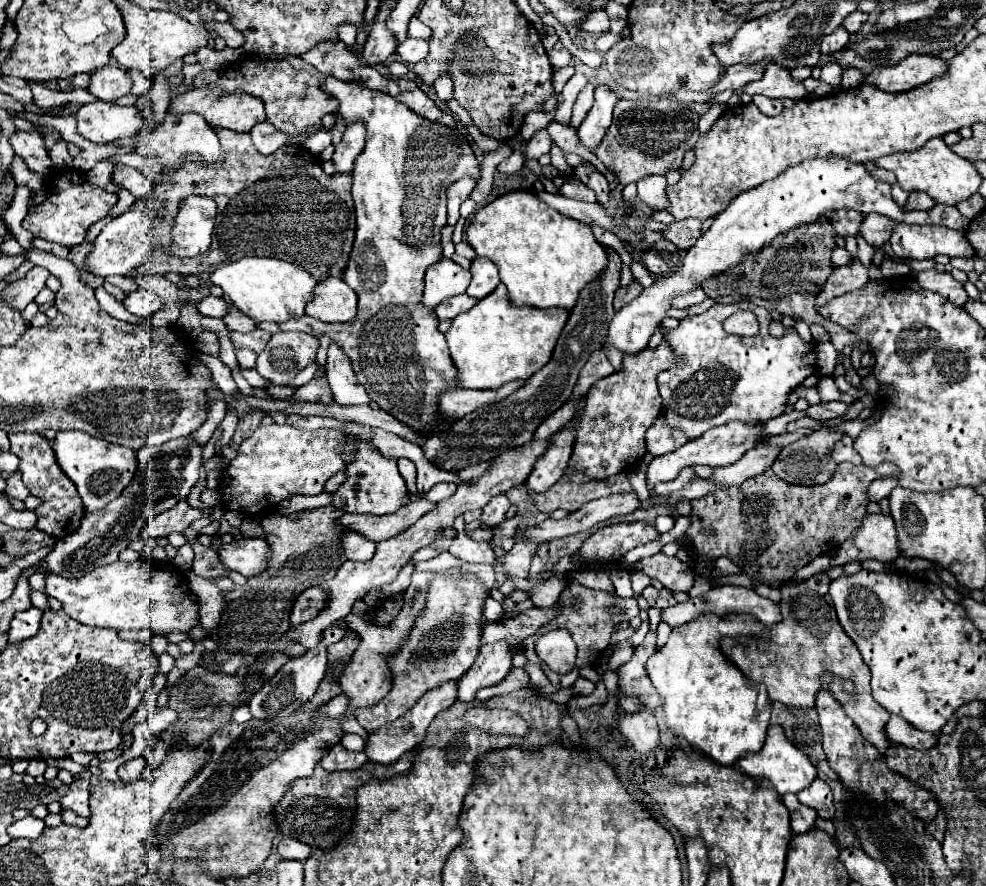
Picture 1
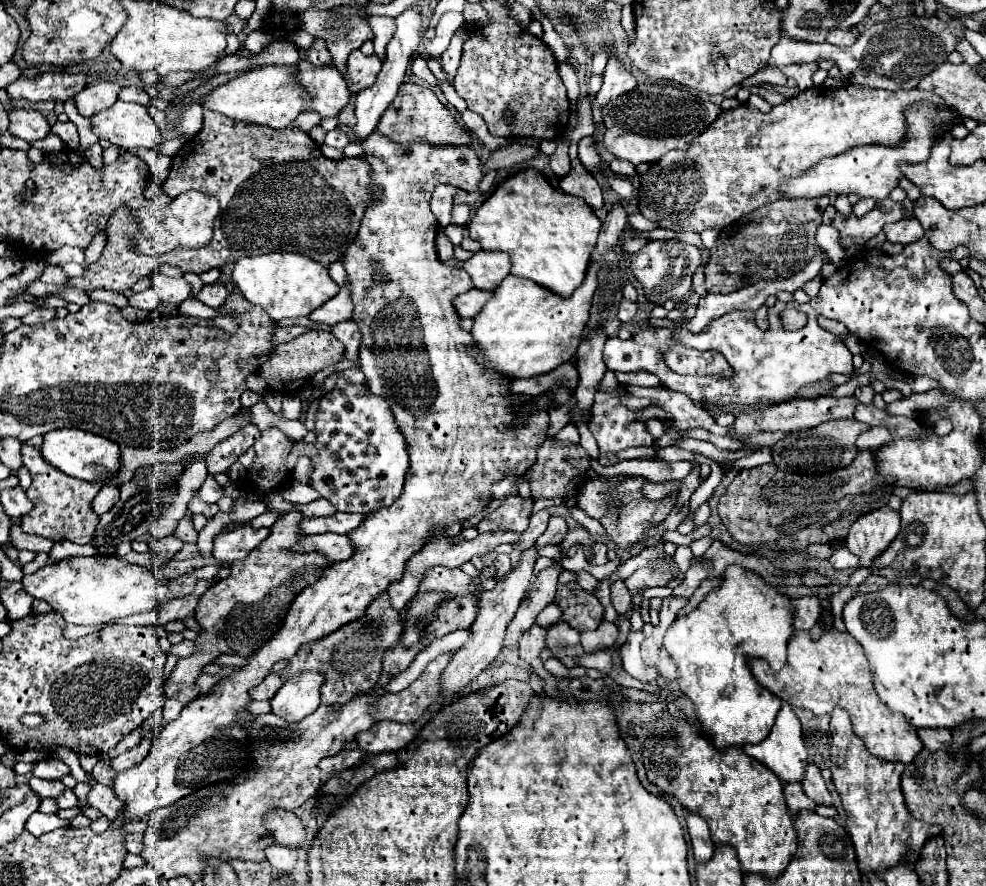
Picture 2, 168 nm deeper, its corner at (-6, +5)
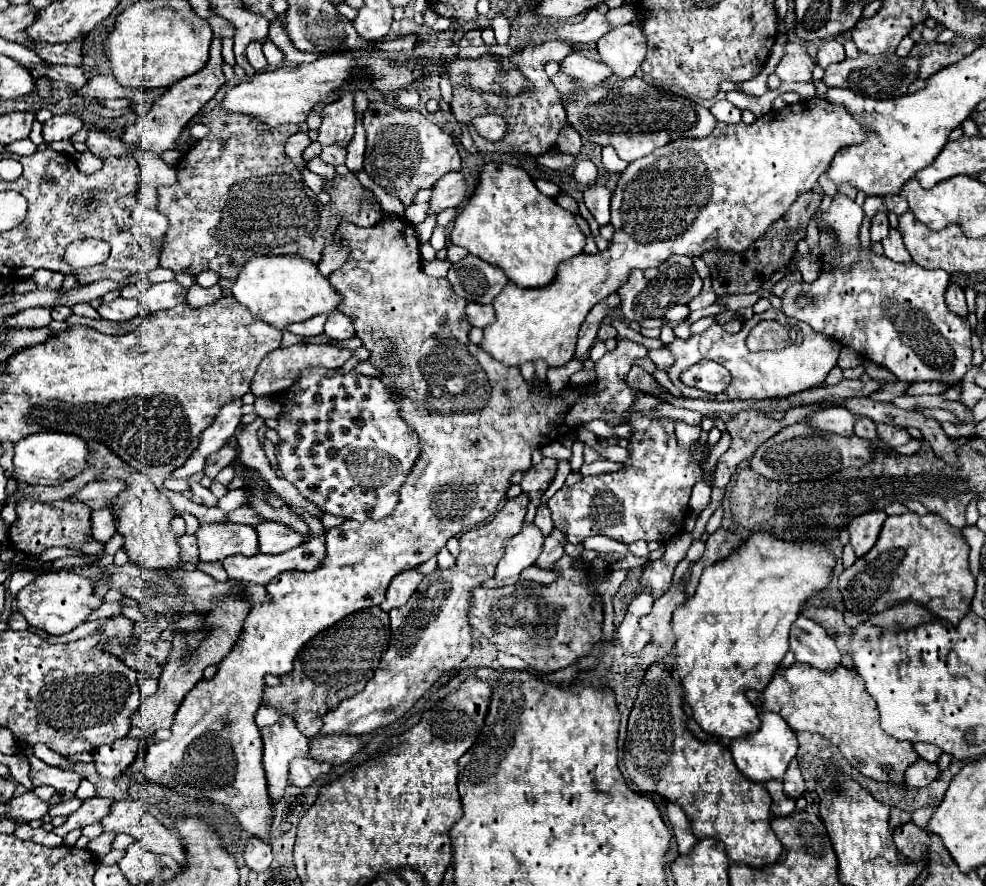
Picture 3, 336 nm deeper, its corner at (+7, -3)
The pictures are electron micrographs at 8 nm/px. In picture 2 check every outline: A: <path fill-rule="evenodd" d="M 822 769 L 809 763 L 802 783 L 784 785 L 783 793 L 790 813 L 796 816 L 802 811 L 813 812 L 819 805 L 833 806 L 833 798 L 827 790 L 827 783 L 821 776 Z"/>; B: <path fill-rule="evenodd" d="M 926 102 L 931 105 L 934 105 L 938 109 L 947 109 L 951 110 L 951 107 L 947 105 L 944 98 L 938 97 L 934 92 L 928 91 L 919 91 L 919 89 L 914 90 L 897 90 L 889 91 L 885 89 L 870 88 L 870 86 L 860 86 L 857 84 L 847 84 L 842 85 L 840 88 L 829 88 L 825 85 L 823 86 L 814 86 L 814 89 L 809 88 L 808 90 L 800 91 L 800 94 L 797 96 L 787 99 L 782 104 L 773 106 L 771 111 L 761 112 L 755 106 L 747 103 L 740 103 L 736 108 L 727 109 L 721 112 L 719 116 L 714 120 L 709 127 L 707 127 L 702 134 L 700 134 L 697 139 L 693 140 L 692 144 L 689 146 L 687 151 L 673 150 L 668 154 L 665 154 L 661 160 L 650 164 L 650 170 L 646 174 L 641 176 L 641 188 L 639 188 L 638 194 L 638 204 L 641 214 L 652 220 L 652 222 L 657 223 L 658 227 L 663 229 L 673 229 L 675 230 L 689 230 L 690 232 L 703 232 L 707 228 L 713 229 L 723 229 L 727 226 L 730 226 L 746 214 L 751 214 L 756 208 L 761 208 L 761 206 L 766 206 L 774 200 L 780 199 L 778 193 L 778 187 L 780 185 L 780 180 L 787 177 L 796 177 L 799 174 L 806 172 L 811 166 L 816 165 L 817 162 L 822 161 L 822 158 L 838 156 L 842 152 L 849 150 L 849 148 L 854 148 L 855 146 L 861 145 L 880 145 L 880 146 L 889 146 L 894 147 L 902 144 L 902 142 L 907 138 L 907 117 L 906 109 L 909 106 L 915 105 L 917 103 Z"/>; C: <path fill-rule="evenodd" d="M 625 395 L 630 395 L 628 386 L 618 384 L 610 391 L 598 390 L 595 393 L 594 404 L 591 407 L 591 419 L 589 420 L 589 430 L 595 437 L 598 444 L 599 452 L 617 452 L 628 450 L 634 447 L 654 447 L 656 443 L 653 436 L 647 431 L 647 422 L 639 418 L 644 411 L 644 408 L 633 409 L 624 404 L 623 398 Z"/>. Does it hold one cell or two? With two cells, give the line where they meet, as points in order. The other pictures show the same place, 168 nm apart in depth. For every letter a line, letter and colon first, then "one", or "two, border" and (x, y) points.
A: two, border (802, 783), (802, 790), (817, 805)
B: one
C: one

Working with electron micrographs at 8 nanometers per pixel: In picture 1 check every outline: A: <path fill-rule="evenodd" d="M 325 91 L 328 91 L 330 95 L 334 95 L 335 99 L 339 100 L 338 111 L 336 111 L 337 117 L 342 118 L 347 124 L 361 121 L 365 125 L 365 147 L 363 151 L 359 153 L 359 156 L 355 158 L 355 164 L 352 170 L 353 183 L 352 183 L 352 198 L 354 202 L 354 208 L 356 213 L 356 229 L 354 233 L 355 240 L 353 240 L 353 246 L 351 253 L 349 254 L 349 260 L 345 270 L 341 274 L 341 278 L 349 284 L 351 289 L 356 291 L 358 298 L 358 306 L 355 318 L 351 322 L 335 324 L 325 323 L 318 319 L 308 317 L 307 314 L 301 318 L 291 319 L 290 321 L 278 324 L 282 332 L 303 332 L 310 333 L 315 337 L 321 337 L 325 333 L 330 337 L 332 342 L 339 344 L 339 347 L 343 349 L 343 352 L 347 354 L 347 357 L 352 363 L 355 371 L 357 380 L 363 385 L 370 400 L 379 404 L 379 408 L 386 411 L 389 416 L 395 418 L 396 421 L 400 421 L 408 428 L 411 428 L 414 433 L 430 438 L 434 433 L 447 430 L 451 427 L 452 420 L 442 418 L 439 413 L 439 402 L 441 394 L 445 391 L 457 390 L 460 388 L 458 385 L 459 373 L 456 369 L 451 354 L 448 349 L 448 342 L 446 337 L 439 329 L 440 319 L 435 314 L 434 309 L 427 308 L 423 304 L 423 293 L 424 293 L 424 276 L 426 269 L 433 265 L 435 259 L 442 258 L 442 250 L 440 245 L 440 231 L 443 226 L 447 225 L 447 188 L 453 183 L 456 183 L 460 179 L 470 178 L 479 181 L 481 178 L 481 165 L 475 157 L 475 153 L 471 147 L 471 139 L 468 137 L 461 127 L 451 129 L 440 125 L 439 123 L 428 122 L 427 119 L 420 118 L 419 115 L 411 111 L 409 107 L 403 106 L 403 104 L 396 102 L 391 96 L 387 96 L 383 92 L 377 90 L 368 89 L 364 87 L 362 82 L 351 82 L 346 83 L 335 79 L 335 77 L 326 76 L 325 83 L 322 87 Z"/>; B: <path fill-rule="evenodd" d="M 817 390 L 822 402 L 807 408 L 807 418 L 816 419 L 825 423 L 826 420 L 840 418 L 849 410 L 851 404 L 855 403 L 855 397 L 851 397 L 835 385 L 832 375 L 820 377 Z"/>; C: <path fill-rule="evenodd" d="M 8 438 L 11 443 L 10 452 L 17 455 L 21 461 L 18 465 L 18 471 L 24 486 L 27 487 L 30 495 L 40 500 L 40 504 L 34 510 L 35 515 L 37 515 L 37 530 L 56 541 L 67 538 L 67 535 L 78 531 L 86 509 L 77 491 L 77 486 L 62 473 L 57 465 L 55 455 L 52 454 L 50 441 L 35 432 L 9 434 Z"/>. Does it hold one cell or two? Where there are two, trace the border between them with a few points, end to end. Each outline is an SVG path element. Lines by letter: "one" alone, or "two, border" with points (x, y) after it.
A: one
B: two, border (822, 402), (841, 400), (849, 405)
C: one

